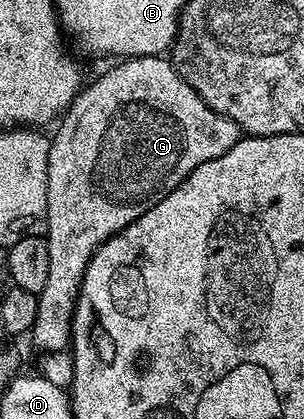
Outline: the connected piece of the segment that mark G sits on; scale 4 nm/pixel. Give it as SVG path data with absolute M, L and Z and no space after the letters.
M164 55L130 56L114 64L117 65L107 69L94 84L89 85L88 83L77 93L76 99L69 105L65 115L60 117L59 123L56 125L56 128L58 127L57 133L52 133L51 136L49 157L47 158L47 226L43 233L47 242L47 258L51 258L51 266L49 266L47 282L43 285L43 290L37 293L39 314L35 314L31 333L34 346L42 348L42 353L45 354L64 352L70 347L73 339L73 315L81 293L83 274L87 270L95 250L99 250L99 246L103 246L103 242L107 242L115 234L119 234L128 224L135 222L135 218L147 214L147 210L151 210L151 206L155 206L163 198L167 198L167 194L171 194L171 190L175 190L175 186L179 186L179 182L188 178L191 170L203 166L203 162L211 162L215 158L227 154L227 150L231 150L231 146L235 146L243 136L238 124L231 122L231 118L223 118L223 114L211 110L211 106L207 106L207 102L203 102L203 98L199 98L199 94L195 94L193 87L173 68L172 59L166 58Z

